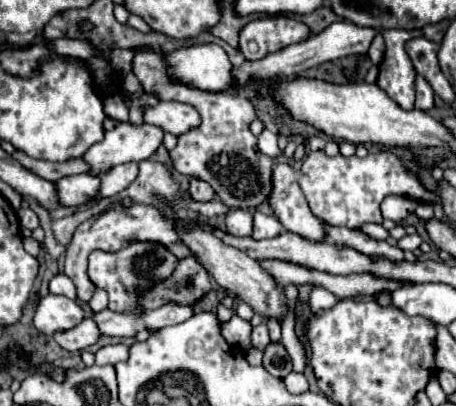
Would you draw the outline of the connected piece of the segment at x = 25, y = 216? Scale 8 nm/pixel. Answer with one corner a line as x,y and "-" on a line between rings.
19,209
17,211
17,217
19,217
19,223
21,223
21,227
25,227
25,229
37,229
39,227
39,217
31,211
31,209

